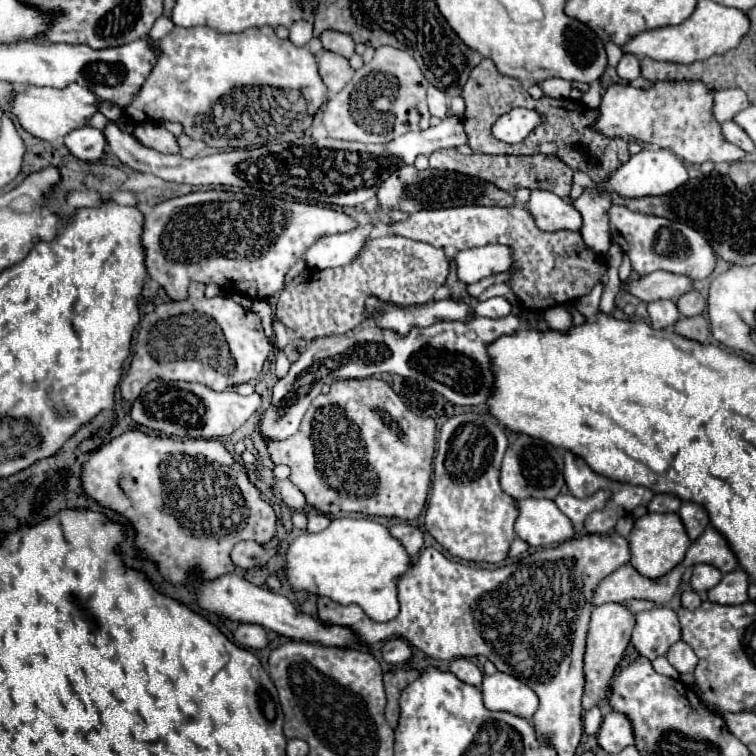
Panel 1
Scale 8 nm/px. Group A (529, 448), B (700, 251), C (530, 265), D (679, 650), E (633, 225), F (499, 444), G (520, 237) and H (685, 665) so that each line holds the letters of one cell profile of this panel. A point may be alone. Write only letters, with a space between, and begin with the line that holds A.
A
B E
C G
D H
F

